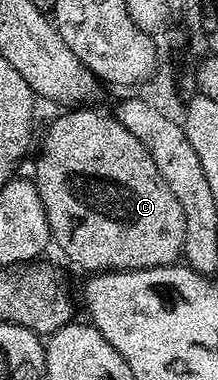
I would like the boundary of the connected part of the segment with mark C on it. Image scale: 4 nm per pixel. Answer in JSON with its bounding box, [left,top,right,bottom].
[32,109,184,273]

